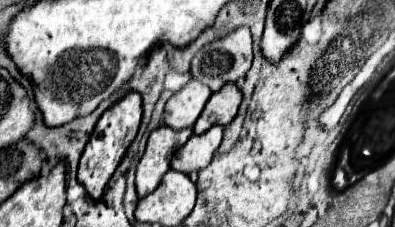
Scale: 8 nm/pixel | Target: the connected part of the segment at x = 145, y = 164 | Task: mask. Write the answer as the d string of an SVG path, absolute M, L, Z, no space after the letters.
M160 126L150 134L144 156L140 158L136 170L136 190L140 198L150 194L160 184L162 176L170 170L172 154L180 150L180 146L184 146L190 136L192 128L174 132L168 126Z

